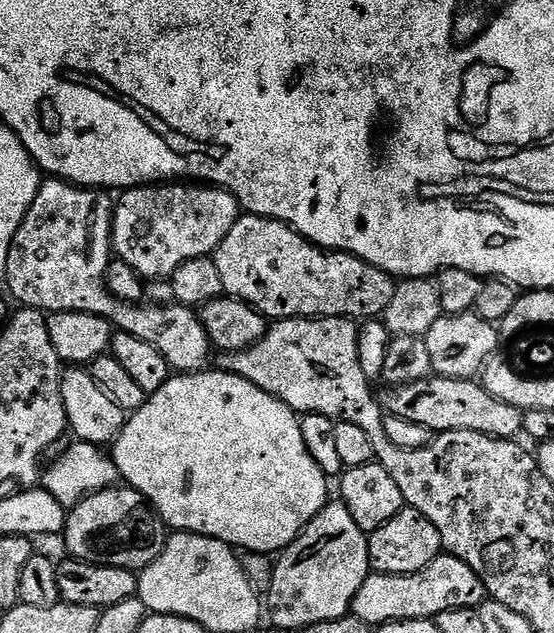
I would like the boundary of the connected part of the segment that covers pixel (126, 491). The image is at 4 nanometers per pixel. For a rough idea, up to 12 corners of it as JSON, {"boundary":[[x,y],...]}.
{"boundary":[[129,485],[66,517],[66,555],[142,572],[164,524]]}

